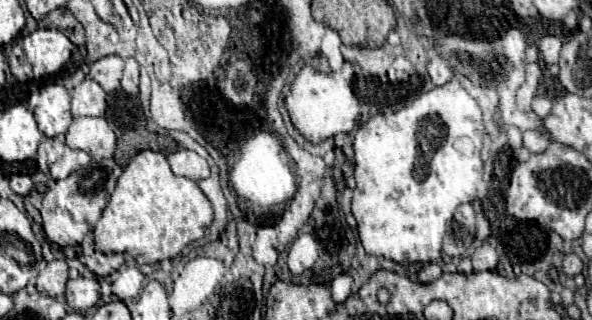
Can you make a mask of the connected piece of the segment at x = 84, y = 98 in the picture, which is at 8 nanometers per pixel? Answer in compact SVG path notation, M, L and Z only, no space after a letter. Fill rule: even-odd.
M85 77L85 81L81 85L77 85L73 91L71 91L71 115L73 119L79 119L79 117L103 117L106 120L105 97L107 93L91 79L91 77ZM85 115L103 115L103 116L85 116Z

